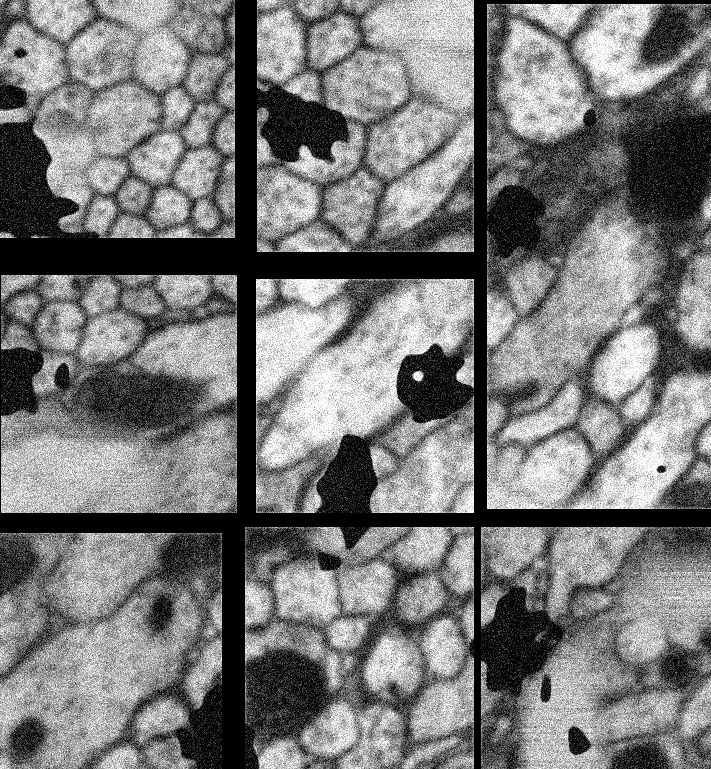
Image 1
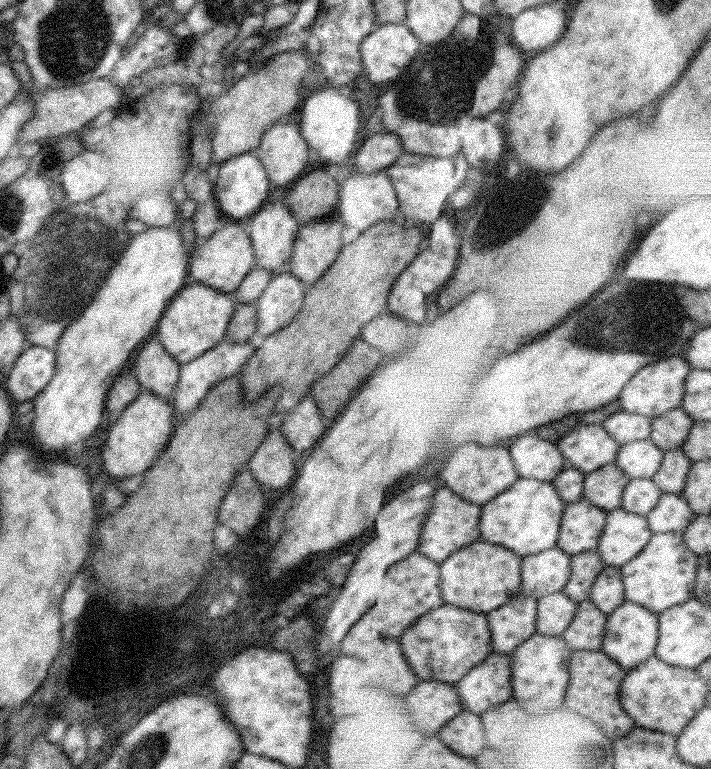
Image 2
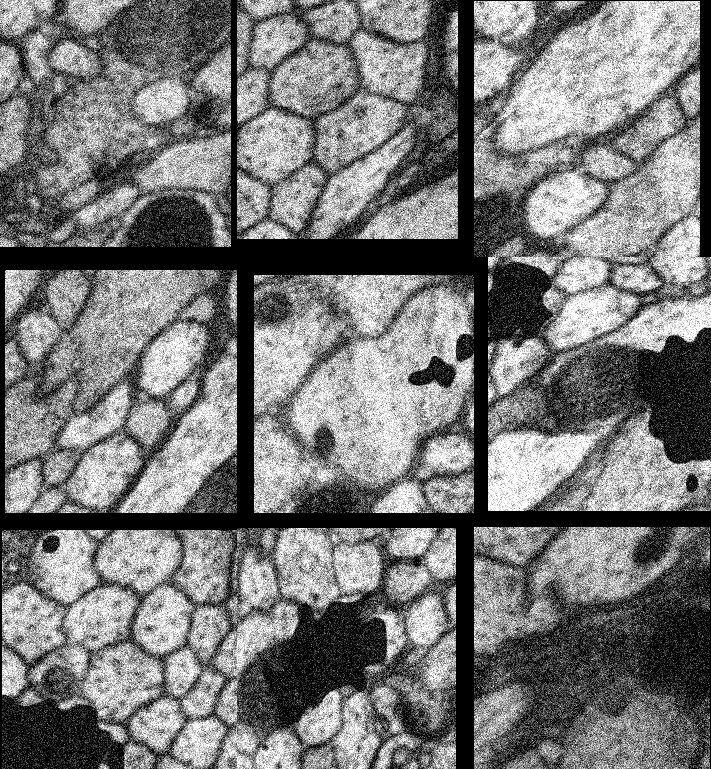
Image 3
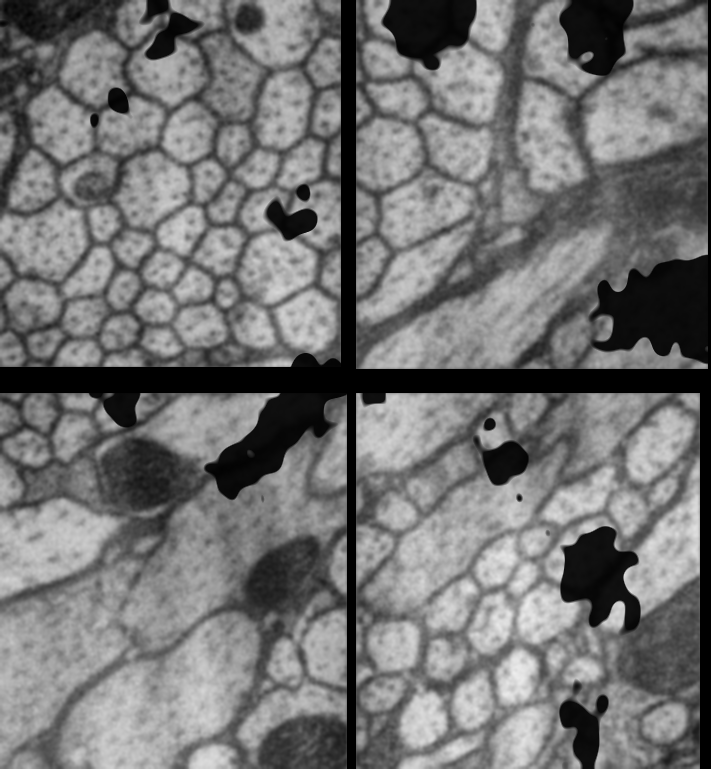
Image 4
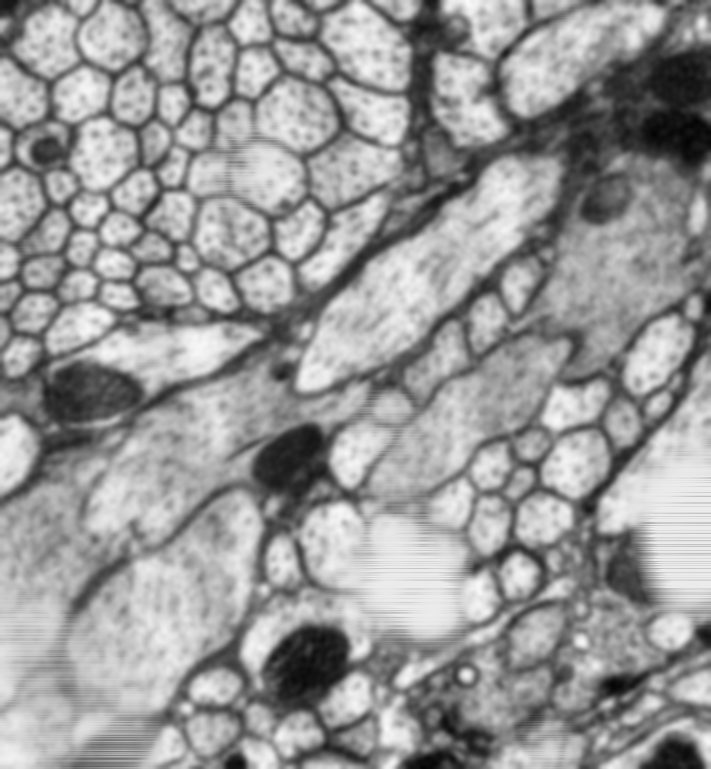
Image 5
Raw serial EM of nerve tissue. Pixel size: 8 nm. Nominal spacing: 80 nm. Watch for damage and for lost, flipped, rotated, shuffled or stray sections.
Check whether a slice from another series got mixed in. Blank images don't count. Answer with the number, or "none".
none

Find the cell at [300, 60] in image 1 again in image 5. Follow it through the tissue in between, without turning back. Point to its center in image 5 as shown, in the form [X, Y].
[213, 59]

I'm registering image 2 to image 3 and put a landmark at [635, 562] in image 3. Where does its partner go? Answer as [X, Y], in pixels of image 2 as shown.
[165, 736]

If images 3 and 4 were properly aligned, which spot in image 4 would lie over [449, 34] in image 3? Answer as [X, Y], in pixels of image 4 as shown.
[523, 116]

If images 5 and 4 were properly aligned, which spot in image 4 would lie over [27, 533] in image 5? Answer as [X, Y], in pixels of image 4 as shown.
[76, 614]

